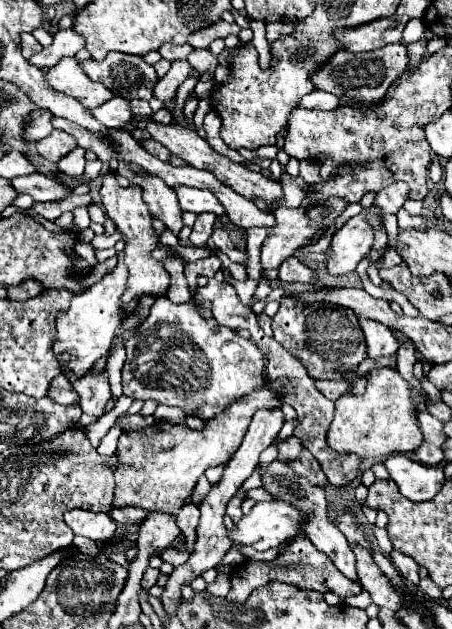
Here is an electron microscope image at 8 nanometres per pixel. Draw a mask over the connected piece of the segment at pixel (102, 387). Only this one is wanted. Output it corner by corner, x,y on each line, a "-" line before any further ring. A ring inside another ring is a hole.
89,369
89,375
83,375
81,379
77,377
69,377
73,389
79,393
81,397
81,409
83,413
89,413
89,415
97,415
101,417
103,415
103,409
105,409
105,403
107,399
111,397
111,389
109,389
109,375
107,371
95,371
95,369

